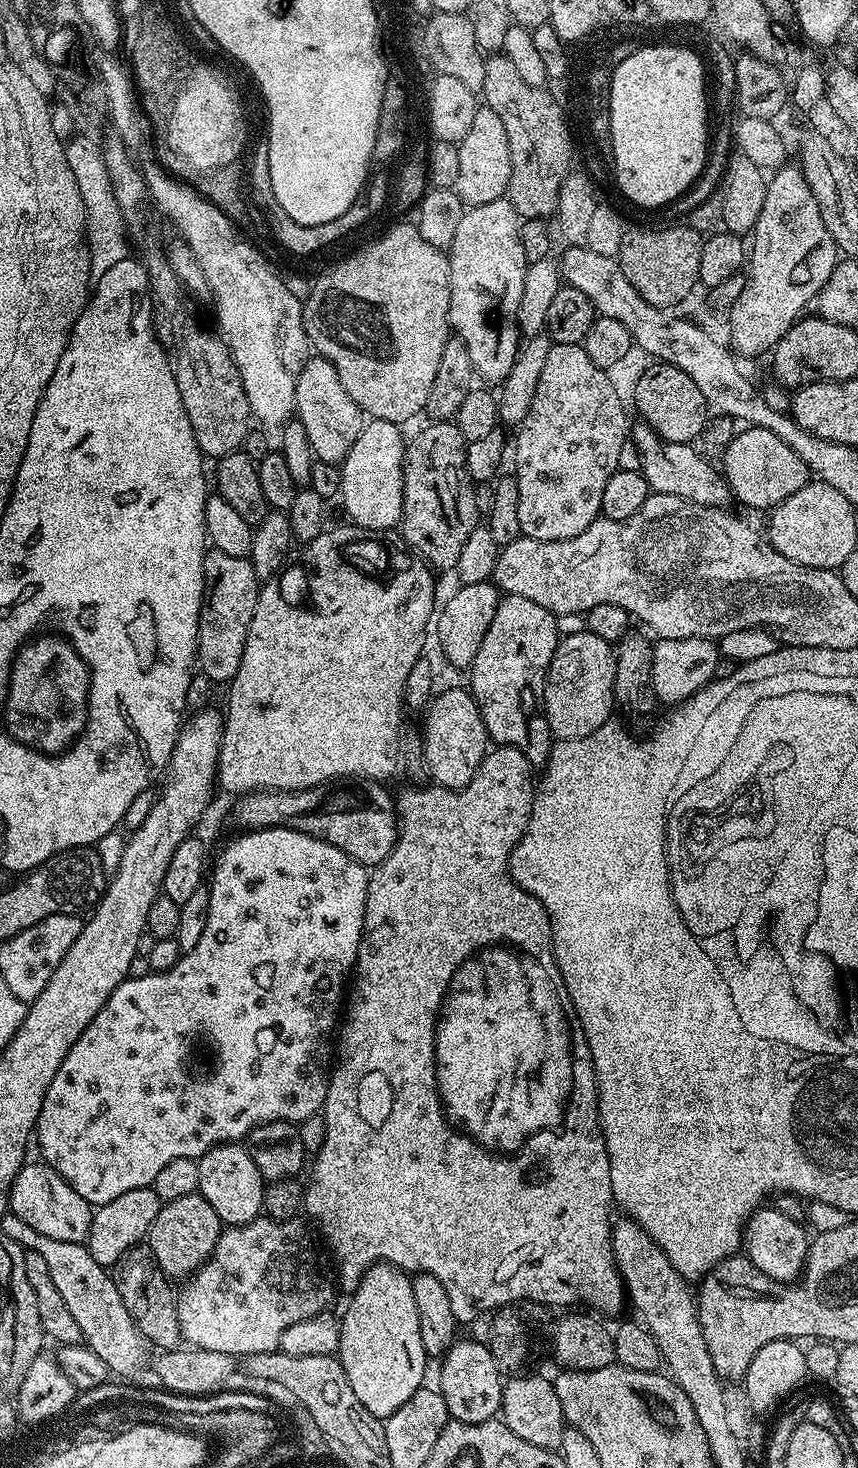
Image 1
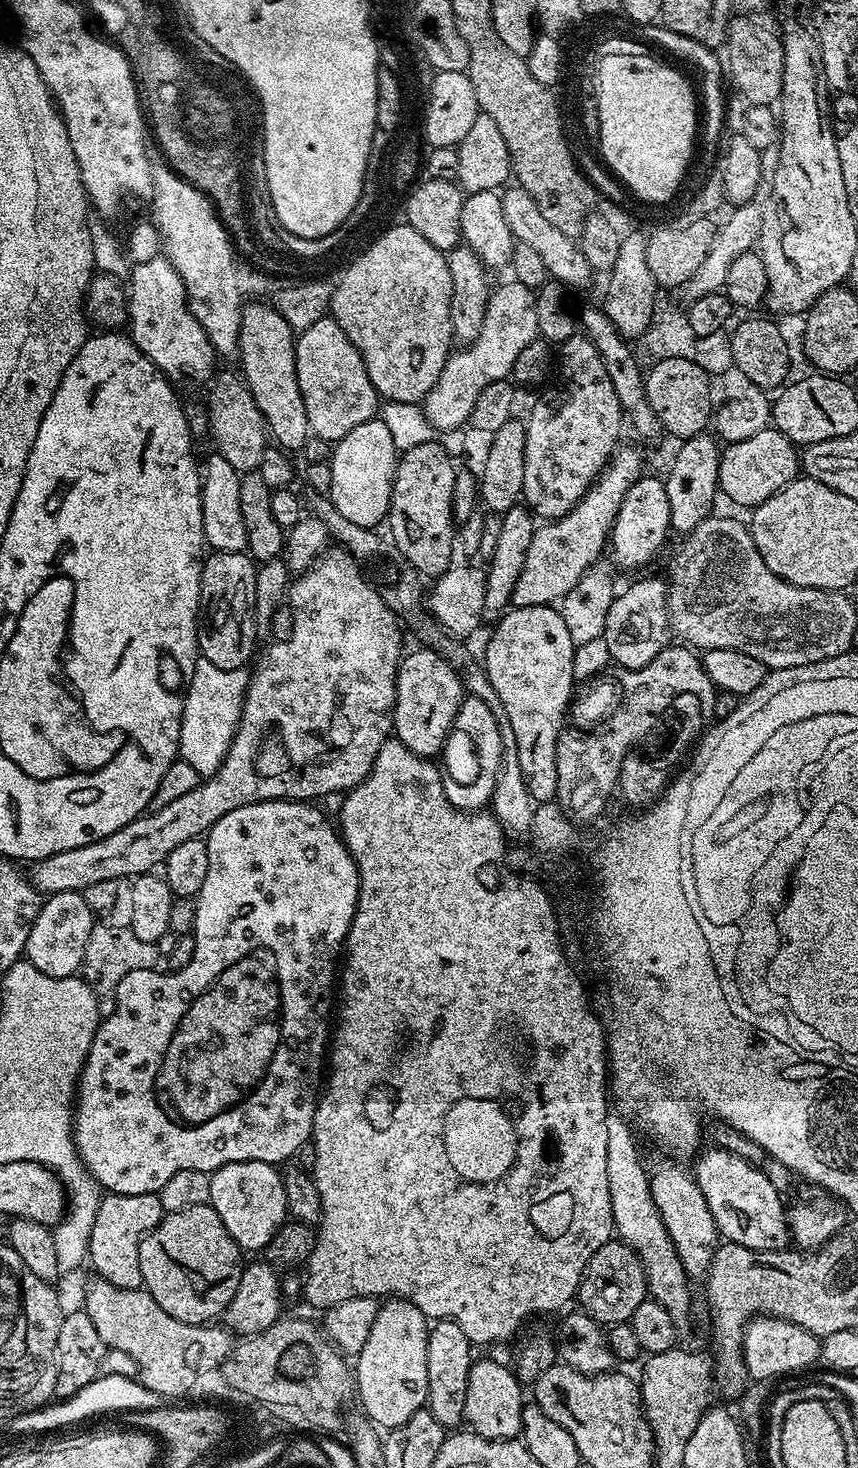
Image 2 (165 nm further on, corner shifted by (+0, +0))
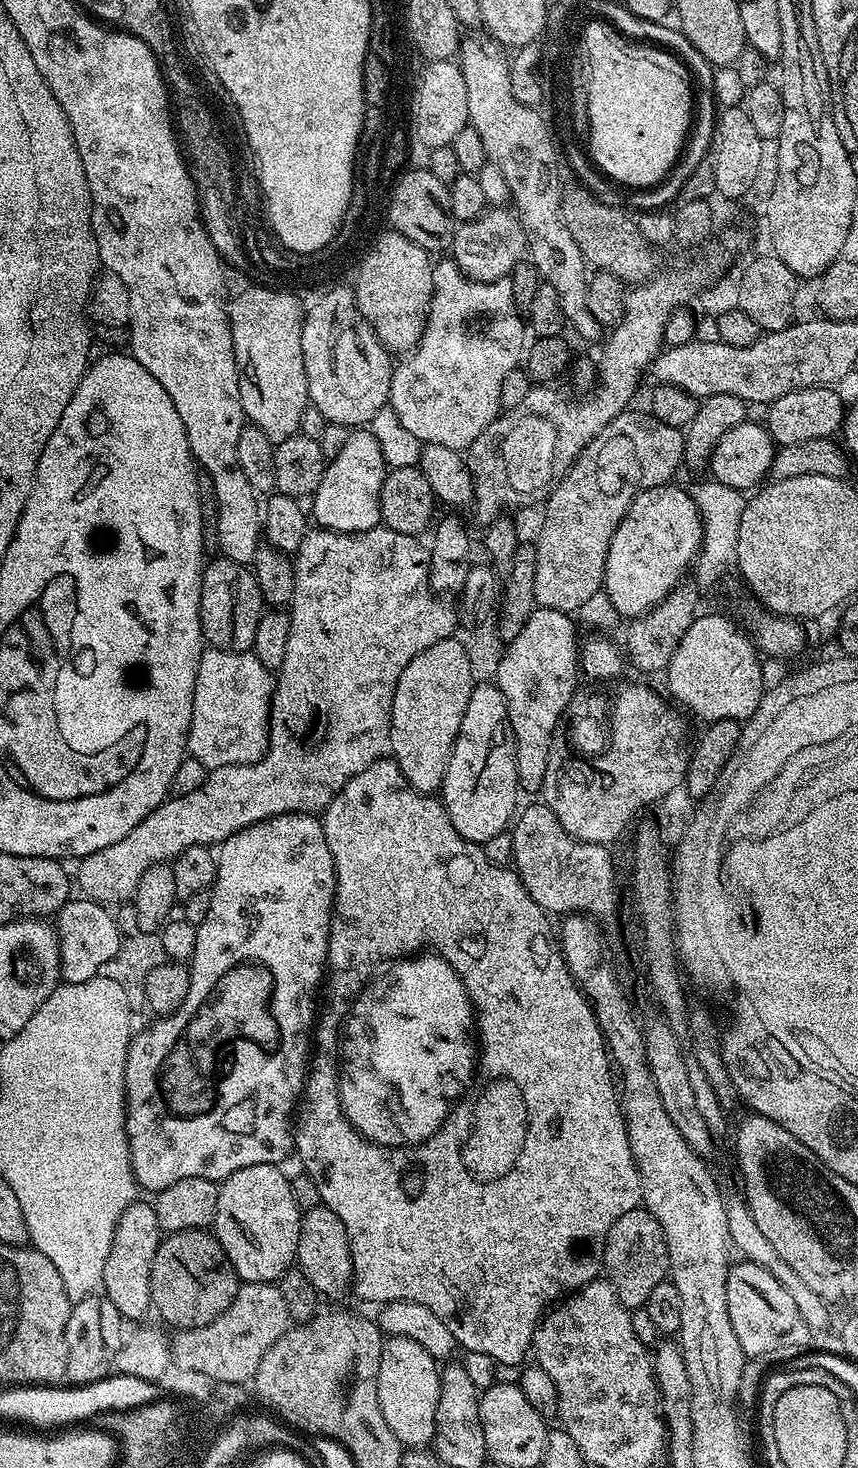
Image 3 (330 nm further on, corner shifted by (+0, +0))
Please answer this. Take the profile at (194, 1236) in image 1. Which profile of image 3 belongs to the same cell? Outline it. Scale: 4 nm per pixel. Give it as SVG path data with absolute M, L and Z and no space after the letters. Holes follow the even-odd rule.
M195 1228L169 1232L161 1239L150 1270L152 1308L166 1323L173 1324L173 1329L201 1328L214 1322L214 1318L221 1316L230 1306L230 1302L234 1302L234 1294L239 1290L241 1283L230 1258L226 1258L226 1250L222 1250L211 1231Z

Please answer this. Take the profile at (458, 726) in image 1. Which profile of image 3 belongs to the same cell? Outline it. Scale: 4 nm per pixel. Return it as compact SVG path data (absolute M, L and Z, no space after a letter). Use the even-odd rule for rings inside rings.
M493 681L472 685L466 714L446 766L442 803L454 830L470 842L483 846L488 839L502 835L513 823L516 806L516 739L506 710L506 698Z

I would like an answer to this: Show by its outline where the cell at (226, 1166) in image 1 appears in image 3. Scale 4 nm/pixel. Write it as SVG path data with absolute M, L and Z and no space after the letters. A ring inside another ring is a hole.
M275 1164L246 1166L219 1181L214 1235L245 1284L279 1281L295 1265L302 1211L295 1204L291 1179L284 1177L284 1170Z

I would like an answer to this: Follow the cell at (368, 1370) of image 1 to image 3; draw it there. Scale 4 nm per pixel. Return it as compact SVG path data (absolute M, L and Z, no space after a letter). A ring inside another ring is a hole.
M393 1336L385 1339L376 1385L382 1418L386 1418L386 1426L394 1430L401 1445L408 1448L431 1445L436 1439L436 1411L440 1393L438 1361L410 1338Z

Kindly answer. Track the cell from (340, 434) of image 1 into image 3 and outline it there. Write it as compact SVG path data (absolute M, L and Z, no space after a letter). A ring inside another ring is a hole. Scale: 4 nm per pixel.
M345 291L332 292L332 298L315 301L307 309L304 318L304 329L302 330L302 358L306 362L306 382L308 383L308 398L311 407L322 410L322 418L326 418L329 424L341 424L346 426L349 430L359 429L361 426L368 426L378 410L382 410L384 405L388 404L388 395L390 394L390 382L392 381L392 369L394 367L393 357L390 355L387 348L381 344L380 339L376 337L376 331L368 324L348 324L348 316L356 314L352 305L352 297Z

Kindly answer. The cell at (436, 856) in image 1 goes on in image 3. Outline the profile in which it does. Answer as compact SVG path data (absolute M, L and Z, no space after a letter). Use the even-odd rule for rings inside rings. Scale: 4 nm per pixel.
M381 758L375 760L362 774L350 778L346 786L322 813L322 823L326 834L326 846L330 846L330 854L334 858L334 870L336 871L336 903L332 909L332 925L328 935L328 963L326 965L326 988L332 991L337 1006L321 1005L318 1010L316 1027L314 1030L314 1059L311 1061L308 1075L304 1081L302 1099L298 1104L298 1115L294 1120L294 1152L304 1159L303 1171L317 1184L320 1192L320 1203L325 1204L338 1218L342 1218L342 1226L346 1226L348 1240L352 1244L352 1286L351 1291L356 1292L360 1300L369 1300L375 1306L383 1306L392 1300L409 1300L410 1302L422 1302L426 1310L434 1310L442 1322L446 1322L446 1330L454 1334L457 1345L468 1352L477 1352L480 1356L489 1356L496 1364L520 1364L524 1355L529 1355L532 1347L532 1336L536 1333L536 1326L540 1323L549 1306L555 1305L565 1294L571 1294L578 1288L597 1279L602 1272L604 1258L604 1243L608 1237L610 1226L618 1222L618 1218L635 1213L641 1207L640 1179L638 1168L634 1162L634 1154L630 1150L630 1138L626 1134L626 1122L621 1099L618 1097L618 1088L614 1083L614 1072L610 1067L608 1049L604 1043L604 1036L600 1032L600 1026L596 1021L596 1015L592 1012L592 1005L588 1003L580 987L569 974L564 965L564 958L560 955L557 941L554 939L554 924L551 924L549 913L540 908L538 902L526 890L526 886L520 881L519 874L511 867L500 867L488 861L481 845L470 842L454 830L450 818L446 814L443 803L435 795L418 792L410 788L402 770L396 765L395 759ZM378 964L378 978L372 986L360 988L372 976ZM352 996L352 1008L346 1024L346 1034L342 1040L342 1010L348 1004ZM332 1052L372 1052L372 1060L384 1068L384 1076L388 1076L388 1084L392 1084L392 1096L396 1096L396 1116L400 1116L400 1128L408 1132L408 1136L420 1136L420 1140L408 1140L408 1144L424 1144L424 1148L416 1148L416 1152L380 1152L380 1148L368 1148L364 1140L356 1140L352 1128L340 1120L340 1108L336 1108L336 1068L332 1068Z

